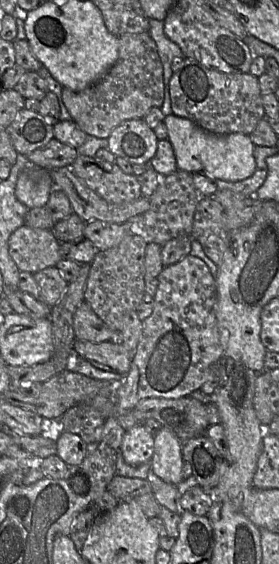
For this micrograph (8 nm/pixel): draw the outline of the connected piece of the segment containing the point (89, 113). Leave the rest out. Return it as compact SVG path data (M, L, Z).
M149 32L125 34L119 37L119 54L117 61L99 81L82 91L73 91L63 87L62 98L73 121L87 135L108 139L115 127L126 120L143 119L153 107L161 108L164 102L163 65L155 41Z

